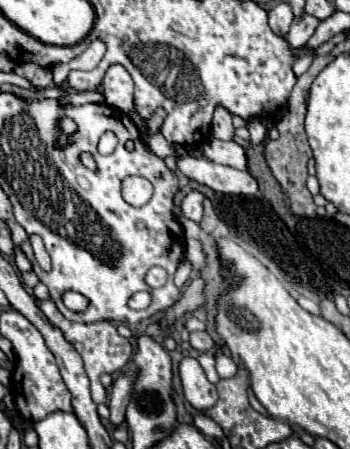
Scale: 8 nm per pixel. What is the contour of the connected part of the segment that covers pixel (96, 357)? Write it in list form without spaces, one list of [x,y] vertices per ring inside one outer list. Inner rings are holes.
[[[37,299],[37,307],[45,313],[45,317],[47,317],[55,327],[59,327],[59,329],[63,331],[65,339],[67,339],[67,341],[77,349],[77,353],[81,355],[81,359],[83,359],[83,363],[85,363],[87,377],[89,377],[89,381],[91,381],[91,397],[93,397],[93,401],[95,401],[95,403],[105,403],[105,401],[107,401],[107,391],[105,391],[105,387],[99,383],[99,375],[101,375],[101,373],[115,373],[115,371],[119,371],[123,365],[129,363],[129,359],[131,359],[131,355],[133,355],[133,349],[131,349],[129,341],[123,339],[123,337],[117,333],[115,325],[109,323],[109,321],[97,321],[97,323],[85,325],[85,323],[73,323],[73,321],[65,319],[65,317],[57,311],[57,307],[55,307],[55,303],[53,303],[51,299],[45,299],[45,301],[43,301],[43,299]]]

